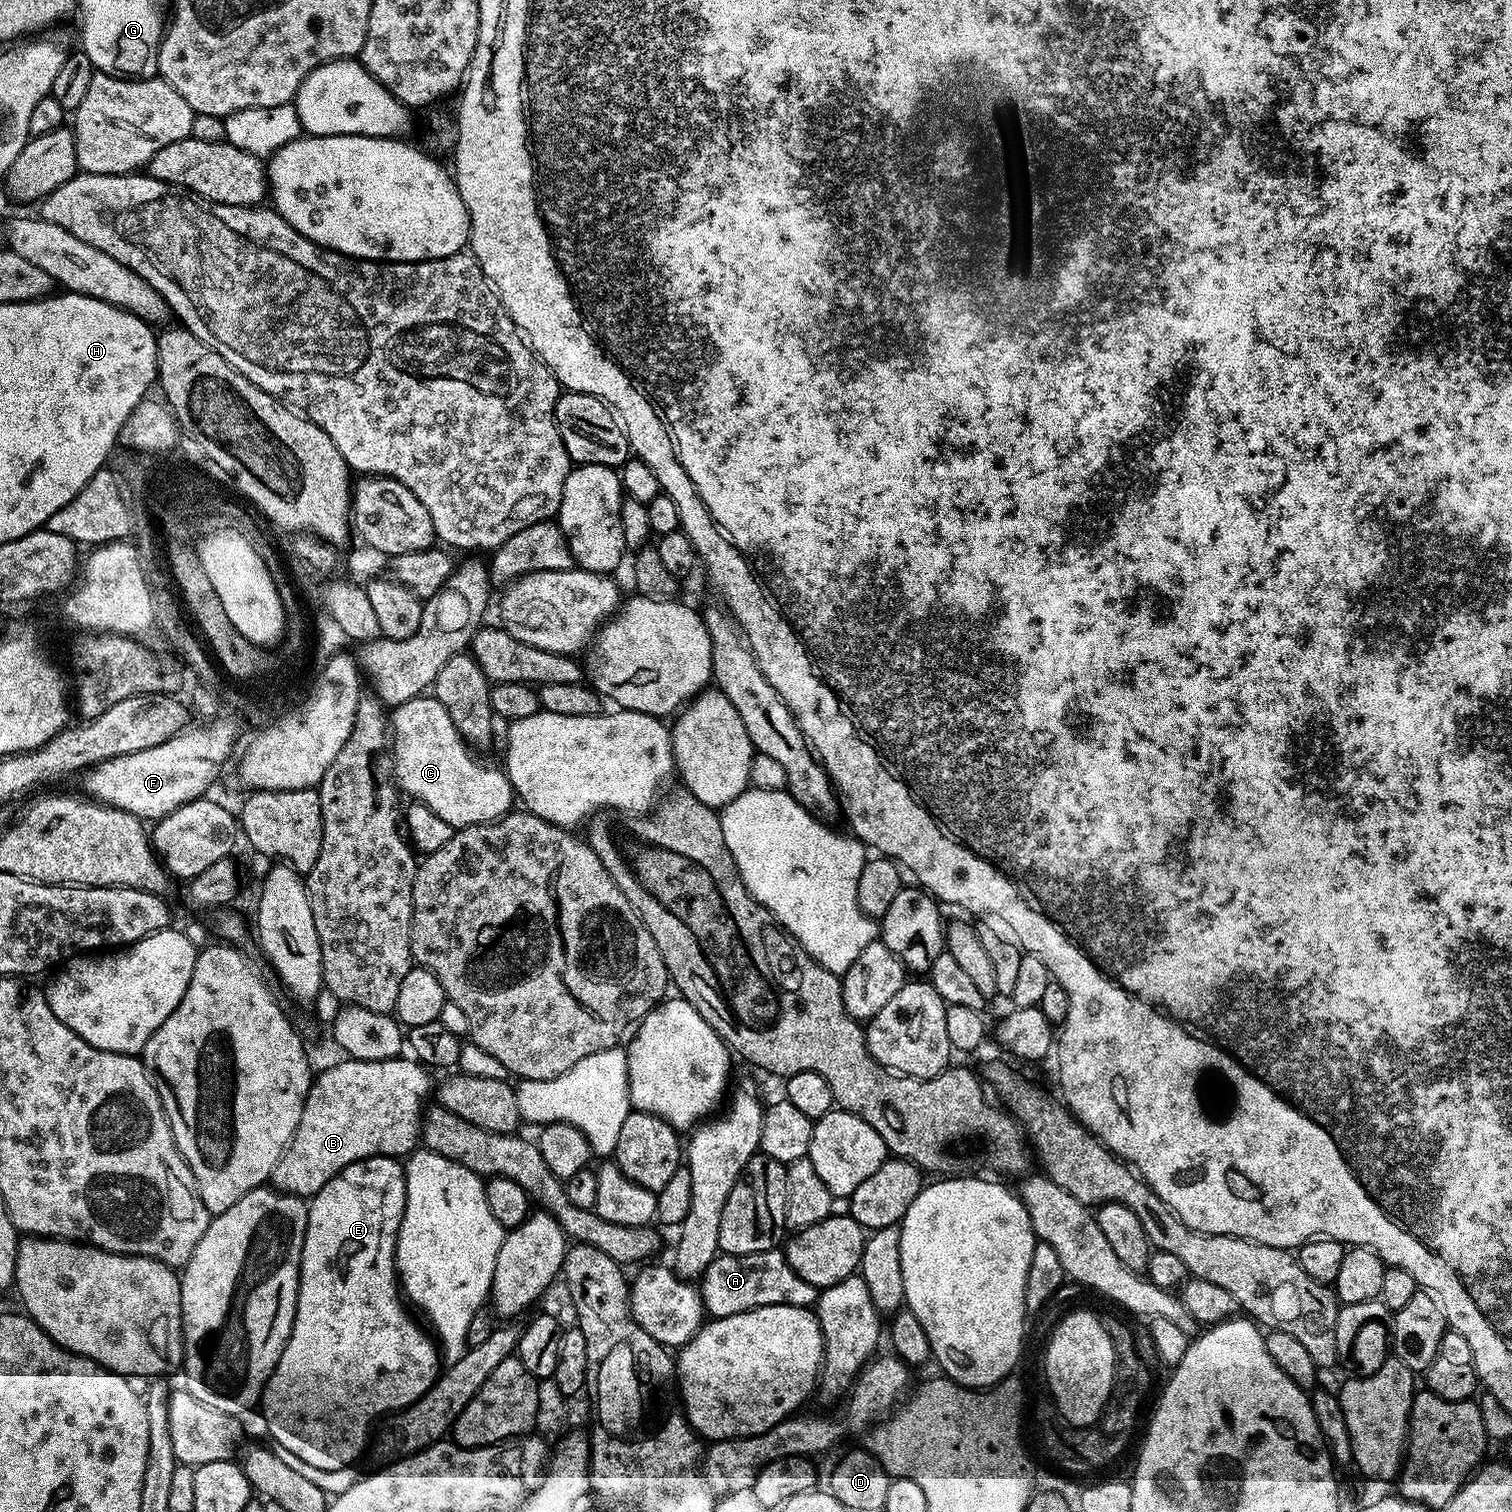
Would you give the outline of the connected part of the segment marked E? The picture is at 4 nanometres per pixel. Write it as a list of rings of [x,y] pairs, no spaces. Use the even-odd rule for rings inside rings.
[[[371,1156],[346,1166],[338,1175],[330,1178],[330,1182],[326,1182],[326,1186],[322,1186],[322,1190],[318,1190],[308,1204],[308,1225],[302,1246],[302,1258],[300,1259],[300,1285],[298,1286],[294,1322],[290,1330],[290,1338],[280,1355],[280,1361],[277,1362],[275,1370],[272,1371],[268,1385],[264,1387],[262,1405],[264,1404],[264,1420],[268,1423],[268,1432],[277,1440],[276,1444],[281,1448],[290,1450],[293,1454],[298,1454],[312,1468],[333,1472],[334,1470],[353,1467],[357,1463],[355,1460],[363,1454],[364,1447],[368,1444],[368,1427],[371,1426],[372,1419],[375,1416],[382,1415],[383,1412],[396,1414],[409,1408],[415,1400],[425,1396],[429,1388],[436,1382],[438,1375],[436,1363],[441,1363],[441,1353],[438,1351],[433,1337],[427,1331],[424,1333],[412,1321],[411,1314],[413,1315],[413,1313],[409,1311],[402,1299],[402,1289],[396,1274],[396,1239],[400,1233],[400,1223],[404,1217],[405,1206],[406,1178],[404,1177],[404,1164],[391,1156]]]

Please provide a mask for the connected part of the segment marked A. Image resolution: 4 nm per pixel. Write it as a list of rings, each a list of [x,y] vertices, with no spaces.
[[[771,1248],[758,1254],[726,1256],[717,1254],[714,1262],[706,1266],[698,1281],[700,1297],[704,1299],[704,1310],[712,1318],[730,1318],[730,1314],[742,1314],[762,1306],[798,1306],[808,1308],[815,1305],[818,1290],[810,1286],[798,1274],[780,1248]]]

